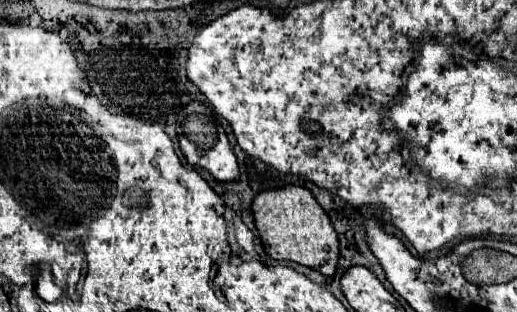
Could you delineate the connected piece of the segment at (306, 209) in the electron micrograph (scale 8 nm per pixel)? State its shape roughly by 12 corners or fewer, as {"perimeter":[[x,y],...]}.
{"perimeter":[[307,188],[263,190],[251,208],[271,258],[335,272],[339,240]]}

